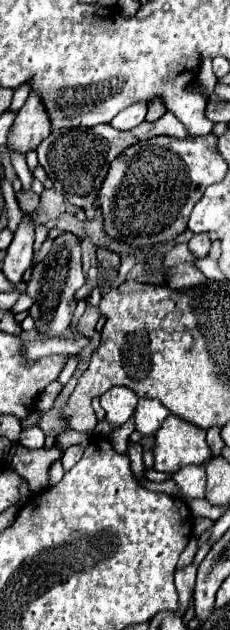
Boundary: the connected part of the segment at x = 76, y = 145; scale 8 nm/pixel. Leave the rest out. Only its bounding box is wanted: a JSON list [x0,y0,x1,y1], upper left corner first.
[39,112,189,216]

